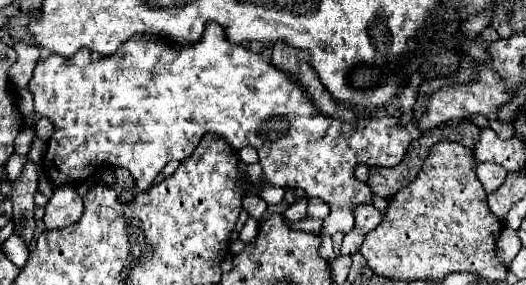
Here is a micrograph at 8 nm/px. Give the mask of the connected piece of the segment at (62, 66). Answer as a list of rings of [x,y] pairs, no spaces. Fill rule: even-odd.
[[[214,22],[206,24],[206,34],[200,42],[188,46],[170,46],[156,36],[134,36],[110,58],[92,58],[86,48],[70,58],[50,54],[46,60],[38,60],[28,88],[34,94],[34,112],[54,124],[54,134],[42,158],[42,168],[54,184],[81,184],[92,177],[94,167],[108,164],[128,170],[136,180],[136,192],[146,192],[170,160],[190,156],[202,134],[212,130],[226,138],[234,150],[244,146],[256,148],[264,178],[270,184],[302,188],[308,196],[322,198],[332,206],[332,218],[326,218],[320,228],[320,256],[328,262],[334,260],[332,234],[348,234],[354,228],[354,208],[358,204],[372,204],[372,196],[358,196],[354,168],[358,164],[396,166],[404,158],[408,144],[422,136],[420,120],[398,126],[400,118],[390,116],[364,118],[354,124],[320,116],[308,94],[294,80],[274,68],[262,54],[254,54],[240,44],[230,44],[224,28]]]

